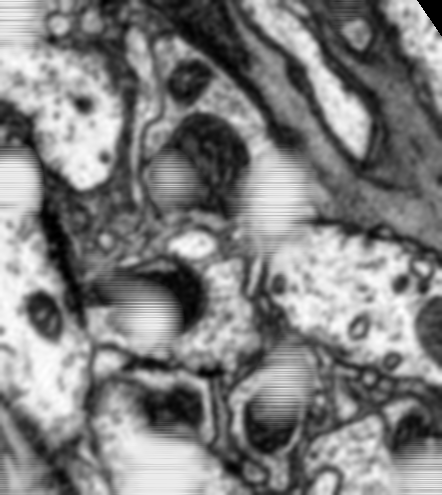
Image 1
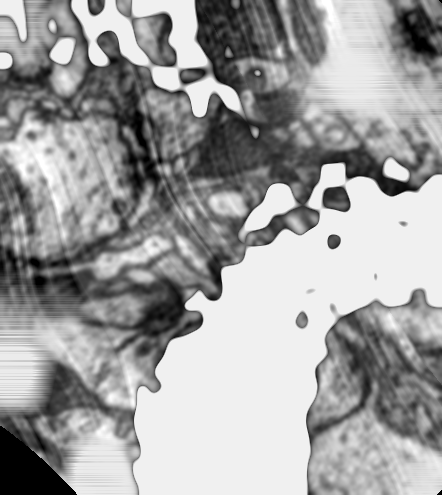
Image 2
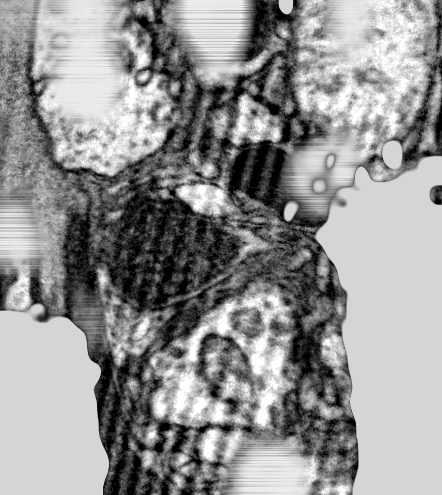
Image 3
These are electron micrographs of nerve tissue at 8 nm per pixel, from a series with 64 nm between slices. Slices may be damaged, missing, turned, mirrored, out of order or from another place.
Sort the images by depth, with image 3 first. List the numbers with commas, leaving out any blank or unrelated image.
3, 1, 2

